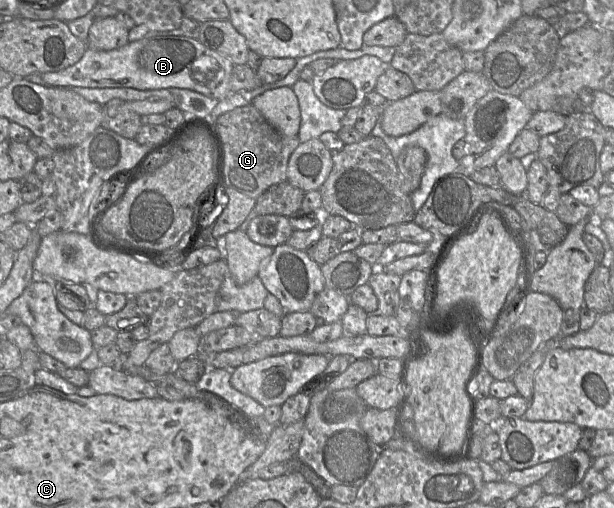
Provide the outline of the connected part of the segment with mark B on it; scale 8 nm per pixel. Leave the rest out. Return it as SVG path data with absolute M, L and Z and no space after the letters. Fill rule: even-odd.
M181 29L159 33L130 41L121 48L103 51L87 48L74 65L58 72L41 74L47 86L117 88L155 90L164 88L190 89L218 100L233 94L230 79L235 65L218 52L206 47L196 38L182 35Z

